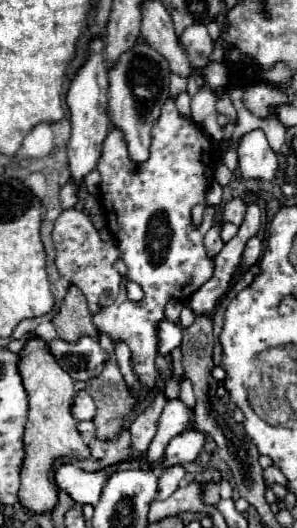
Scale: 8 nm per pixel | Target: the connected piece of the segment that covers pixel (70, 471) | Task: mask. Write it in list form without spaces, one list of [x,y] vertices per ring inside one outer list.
[[[143,454],[135,460],[121,460],[117,464],[107,466],[105,470],[95,470],[95,472],[87,472],[65,462],[65,464],[59,464],[59,468],[53,474],[53,480],[59,486],[59,490],[63,490],[69,498],[73,498],[73,502],[83,506],[89,504],[95,508],[99,504],[101,490],[111,474],[129,470],[129,468],[143,468],[145,462],[147,462],[147,456]]]

